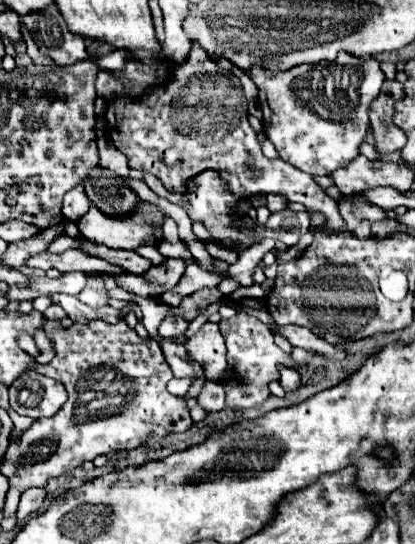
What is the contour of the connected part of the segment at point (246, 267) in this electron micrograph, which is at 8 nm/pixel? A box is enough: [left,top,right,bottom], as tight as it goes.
[227,239,273,287]

